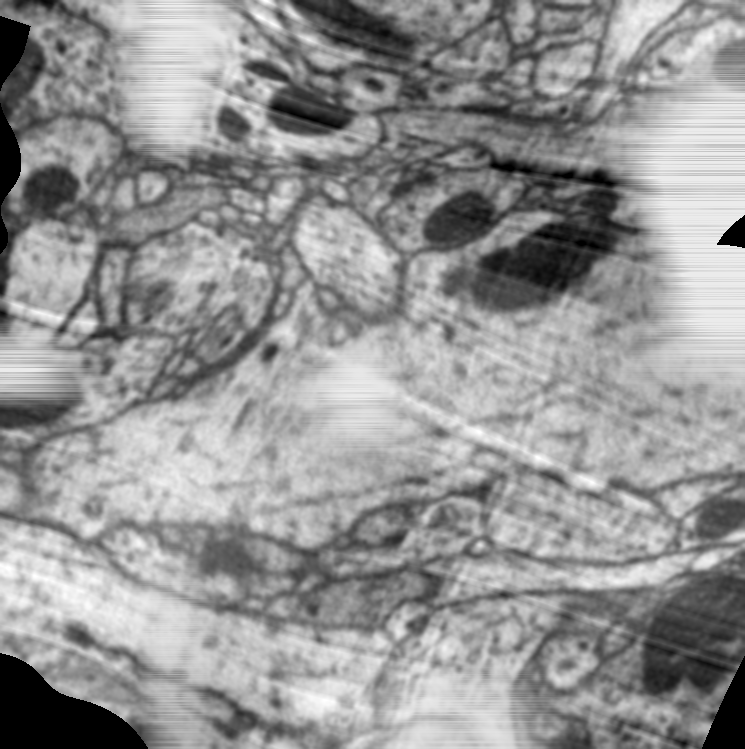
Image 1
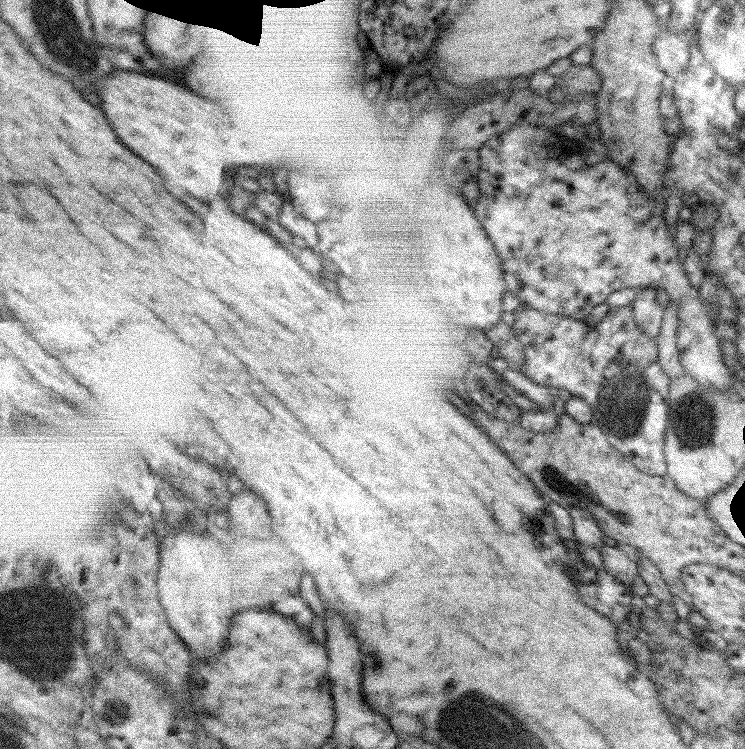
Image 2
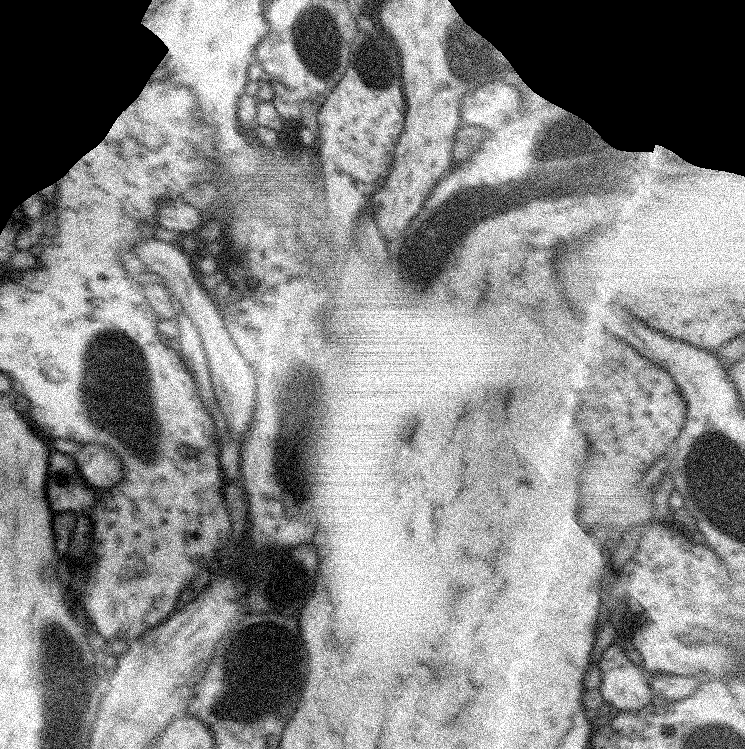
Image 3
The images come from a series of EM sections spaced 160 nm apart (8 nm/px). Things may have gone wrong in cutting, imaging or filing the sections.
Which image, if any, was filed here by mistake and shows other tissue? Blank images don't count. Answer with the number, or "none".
3

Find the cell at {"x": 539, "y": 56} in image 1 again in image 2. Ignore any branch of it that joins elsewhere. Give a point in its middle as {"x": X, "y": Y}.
{"x": 707, "y": 440}

